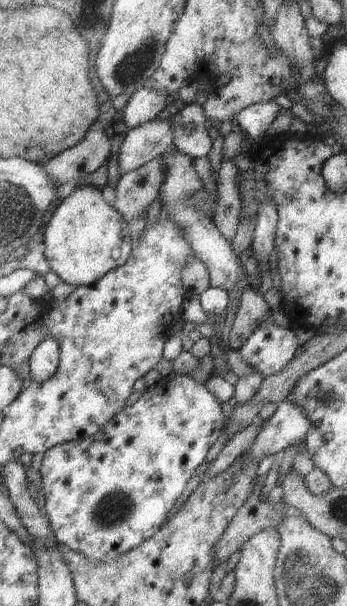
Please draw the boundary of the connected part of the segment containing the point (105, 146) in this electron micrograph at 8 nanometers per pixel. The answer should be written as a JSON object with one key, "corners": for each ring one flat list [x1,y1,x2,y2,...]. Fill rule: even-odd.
{"corners":[[104,129,90,130,76,147,64,150,49,160,44,168,50,181,56,185,57,194,52,202,57,208,84,179,97,172,111,154,111,140]]}

